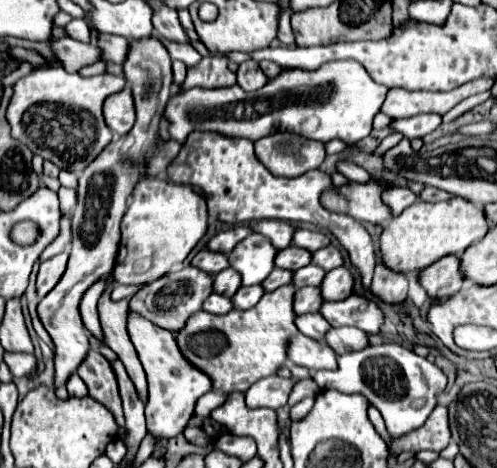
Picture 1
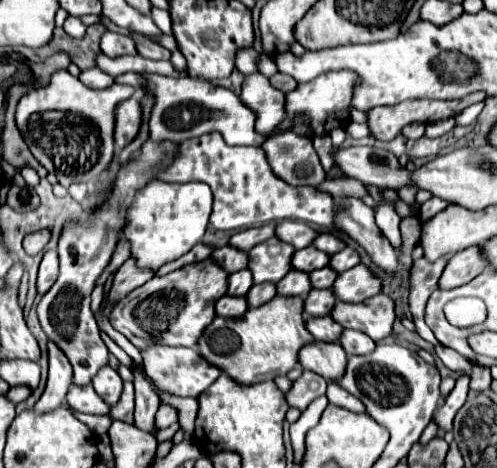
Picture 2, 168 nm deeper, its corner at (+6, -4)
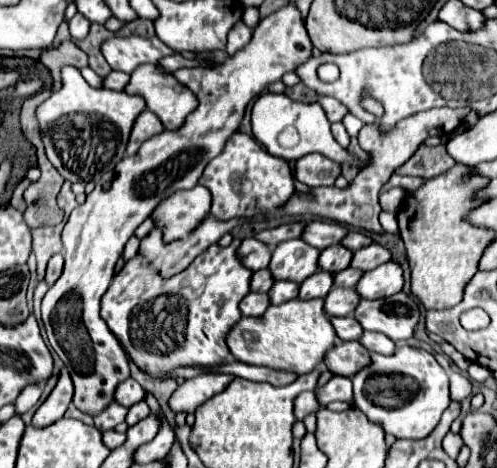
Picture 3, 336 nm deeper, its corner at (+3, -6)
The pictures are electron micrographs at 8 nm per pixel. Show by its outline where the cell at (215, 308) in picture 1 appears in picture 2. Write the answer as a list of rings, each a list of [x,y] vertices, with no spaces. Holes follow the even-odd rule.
[[[224,296],[216,302],[216,314],[218,316],[228,316],[228,318],[238,318],[244,316],[248,310],[246,298],[236,298],[236,296]]]

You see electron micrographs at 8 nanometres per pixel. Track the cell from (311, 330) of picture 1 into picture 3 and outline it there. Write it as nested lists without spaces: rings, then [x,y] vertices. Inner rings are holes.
[[[343,316],[343,318],[331,318],[331,326],[335,328],[335,334],[339,340],[359,340],[363,334],[363,328],[353,320],[353,316]]]

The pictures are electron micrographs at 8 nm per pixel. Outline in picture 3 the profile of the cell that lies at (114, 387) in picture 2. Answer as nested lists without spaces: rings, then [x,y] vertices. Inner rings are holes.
[[[133,378],[123,380],[123,384],[119,384],[119,388],[115,388],[115,402],[119,402],[125,408],[133,406],[135,402],[139,402],[143,398],[145,398],[145,390]]]

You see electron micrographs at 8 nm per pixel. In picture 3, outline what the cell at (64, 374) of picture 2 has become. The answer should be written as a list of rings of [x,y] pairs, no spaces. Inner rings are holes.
[[[61,368],[57,386],[53,388],[49,398],[37,408],[37,412],[33,416],[33,426],[43,428],[43,426],[49,426],[55,420],[63,418],[71,398],[73,398],[73,382],[71,382],[71,376],[69,376],[67,368]]]

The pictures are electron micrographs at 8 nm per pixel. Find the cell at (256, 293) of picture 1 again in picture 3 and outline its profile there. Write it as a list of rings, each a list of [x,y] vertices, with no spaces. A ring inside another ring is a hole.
[[[275,282],[271,286],[271,292],[267,292],[271,304],[281,304],[281,302],[287,302],[287,300],[293,300],[297,296],[297,288],[299,284],[295,282]]]

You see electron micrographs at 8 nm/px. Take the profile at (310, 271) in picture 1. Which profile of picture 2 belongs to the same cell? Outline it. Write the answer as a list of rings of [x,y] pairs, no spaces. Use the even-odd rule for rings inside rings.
[[[320,268],[316,272],[310,272],[310,278],[314,288],[332,288],[338,278],[338,272],[334,272],[332,268]]]

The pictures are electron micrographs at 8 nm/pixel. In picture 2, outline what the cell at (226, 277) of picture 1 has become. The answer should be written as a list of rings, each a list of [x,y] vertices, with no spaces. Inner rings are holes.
[[[240,270],[240,272],[230,274],[228,282],[230,282],[228,294],[232,294],[232,296],[246,296],[248,290],[252,288],[252,284],[254,284],[250,270]]]

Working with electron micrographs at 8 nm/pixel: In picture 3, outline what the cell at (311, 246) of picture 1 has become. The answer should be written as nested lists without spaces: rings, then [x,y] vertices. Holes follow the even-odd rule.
[[[349,230],[349,234],[341,240],[341,244],[347,246],[351,252],[355,252],[355,250],[359,250],[359,248],[363,248],[363,246],[369,246],[369,244],[371,244],[371,238],[367,238],[367,236],[361,234],[361,232]]]

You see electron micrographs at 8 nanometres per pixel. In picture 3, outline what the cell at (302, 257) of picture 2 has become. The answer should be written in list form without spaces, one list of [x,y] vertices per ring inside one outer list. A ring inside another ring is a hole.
[[[333,244],[333,246],[325,248],[325,250],[321,250],[321,254],[319,254],[319,268],[327,270],[331,274],[339,272],[339,270],[349,266],[351,256],[353,256],[353,252],[349,252],[347,248],[343,248],[341,244]]]

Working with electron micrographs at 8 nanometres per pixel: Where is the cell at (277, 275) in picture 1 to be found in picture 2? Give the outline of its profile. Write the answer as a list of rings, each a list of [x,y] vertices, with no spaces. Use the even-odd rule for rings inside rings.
[[[292,270],[278,284],[278,294],[280,296],[306,296],[310,290],[312,290],[310,274],[300,272],[300,270]]]

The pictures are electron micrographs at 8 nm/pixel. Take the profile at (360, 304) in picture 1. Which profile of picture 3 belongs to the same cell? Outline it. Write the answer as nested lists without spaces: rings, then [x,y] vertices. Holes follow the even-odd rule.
[[[403,292],[387,300],[361,300],[353,312],[363,330],[383,332],[391,340],[407,340],[419,322],[419,304]]]

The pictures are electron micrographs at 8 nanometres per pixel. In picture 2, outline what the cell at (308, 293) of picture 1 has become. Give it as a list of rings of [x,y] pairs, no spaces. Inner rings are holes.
[[[312,290],[304,298],[304,310],[312,316],[324,316],[330,314],[336,304],[336,296],[332,290]]]

